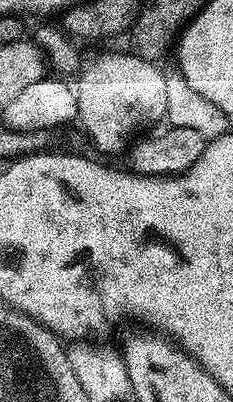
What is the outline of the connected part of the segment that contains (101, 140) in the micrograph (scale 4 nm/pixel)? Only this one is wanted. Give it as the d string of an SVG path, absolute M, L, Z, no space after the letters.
M118 52L105 54L82 67L75 82L78 121L83 124L97 151L103 154L117 154L124 149L126 151L130 142L136 137L135 132L139 126L155 124L166 117L166 73L157 67L159 66L154 61Z

